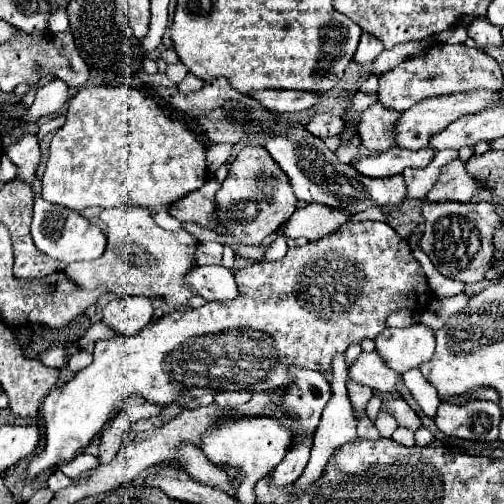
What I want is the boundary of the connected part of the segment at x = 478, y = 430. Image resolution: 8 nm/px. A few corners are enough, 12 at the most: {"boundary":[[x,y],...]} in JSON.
{"boundary":[[493,401],[441,403],[435,425],[449,437],[495,441]]}

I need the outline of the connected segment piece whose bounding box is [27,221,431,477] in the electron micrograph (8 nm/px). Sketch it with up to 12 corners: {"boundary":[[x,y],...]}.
{"boundary":[[349,223],[235,273],[239,297],[101,339],[43,401],[29,477],[135,393],[269,391],[329,371],[431,289]]}

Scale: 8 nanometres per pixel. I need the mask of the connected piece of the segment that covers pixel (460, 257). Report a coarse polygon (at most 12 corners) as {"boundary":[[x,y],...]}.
{"boundary":[[429,203],[421,249],[461,283],[483,281],[503,223],[493,203]]}

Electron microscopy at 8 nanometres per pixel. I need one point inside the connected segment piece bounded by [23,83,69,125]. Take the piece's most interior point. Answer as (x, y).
(50, 98)

